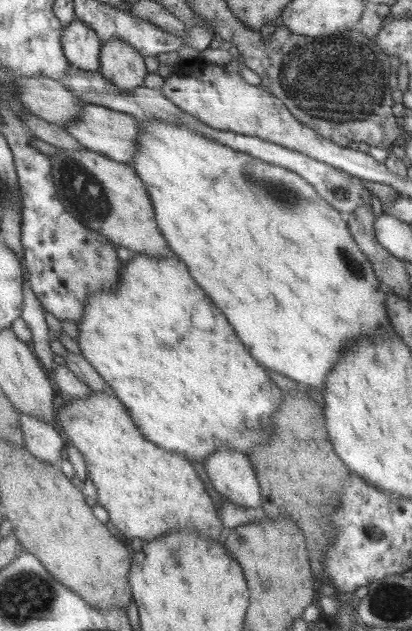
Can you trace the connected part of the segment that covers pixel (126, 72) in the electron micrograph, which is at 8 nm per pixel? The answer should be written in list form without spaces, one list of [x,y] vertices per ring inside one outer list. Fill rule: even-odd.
[[[118,38],[102,44],[99,62],[102,77],[115,88],[131,90],[144,86],[147,73],[143,57]]]

